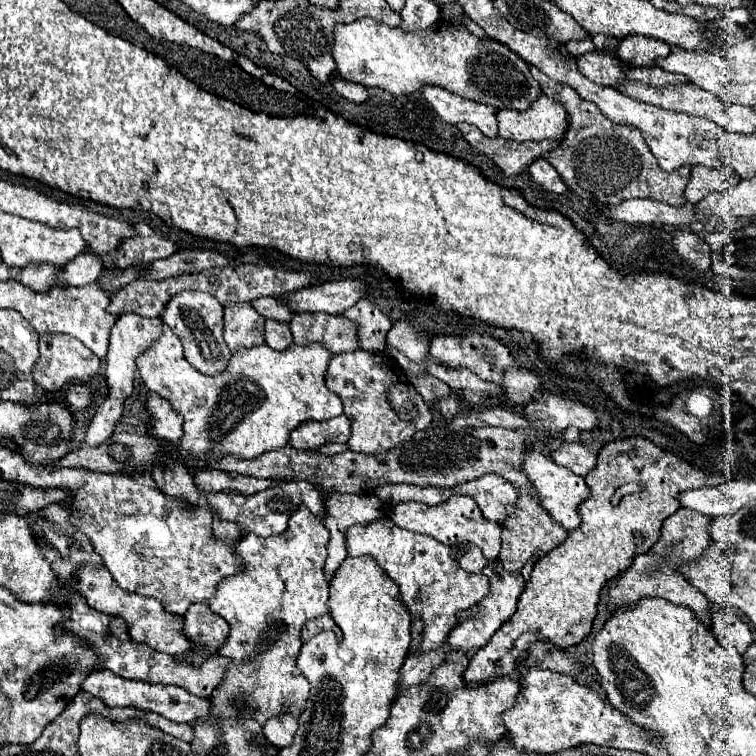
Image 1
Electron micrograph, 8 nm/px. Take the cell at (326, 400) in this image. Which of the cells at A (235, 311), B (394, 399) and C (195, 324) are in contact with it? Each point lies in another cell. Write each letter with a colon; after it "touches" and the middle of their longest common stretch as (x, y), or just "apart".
A: touches (247, 346)
B: touches (330, 389)
C: touches (187, 359)

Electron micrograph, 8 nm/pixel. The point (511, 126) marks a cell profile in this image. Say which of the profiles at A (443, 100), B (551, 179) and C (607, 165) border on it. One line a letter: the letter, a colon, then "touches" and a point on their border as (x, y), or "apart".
A: touches (496, 122)
B: apart
C: touches (565, 111)

